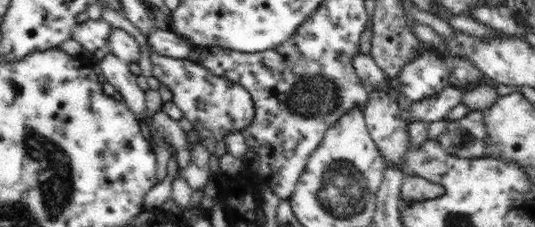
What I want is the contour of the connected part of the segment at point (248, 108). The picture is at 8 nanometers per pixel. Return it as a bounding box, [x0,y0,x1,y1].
[151,57,254,157]

